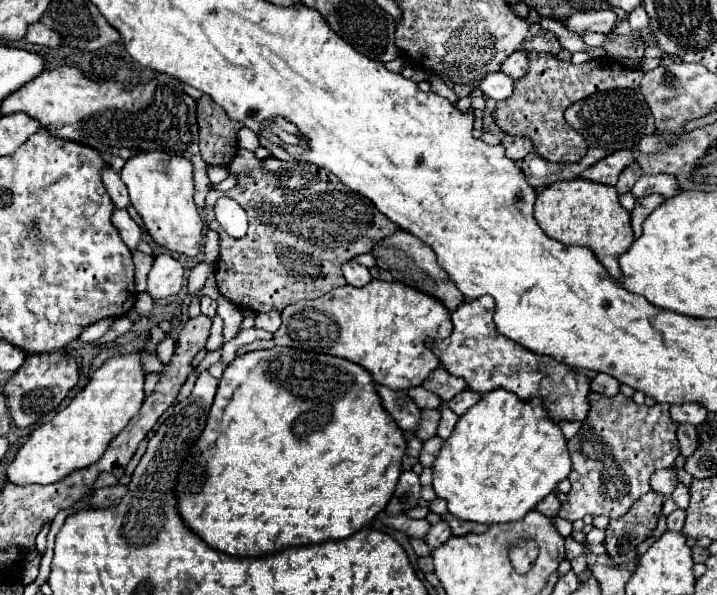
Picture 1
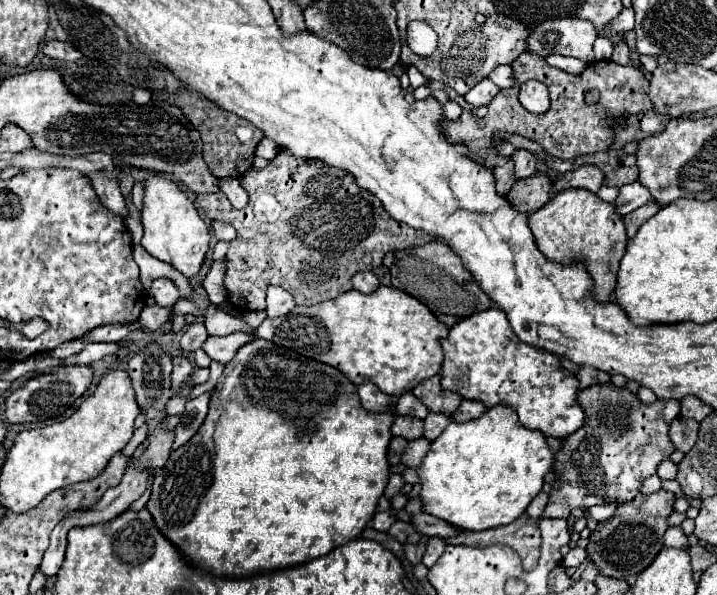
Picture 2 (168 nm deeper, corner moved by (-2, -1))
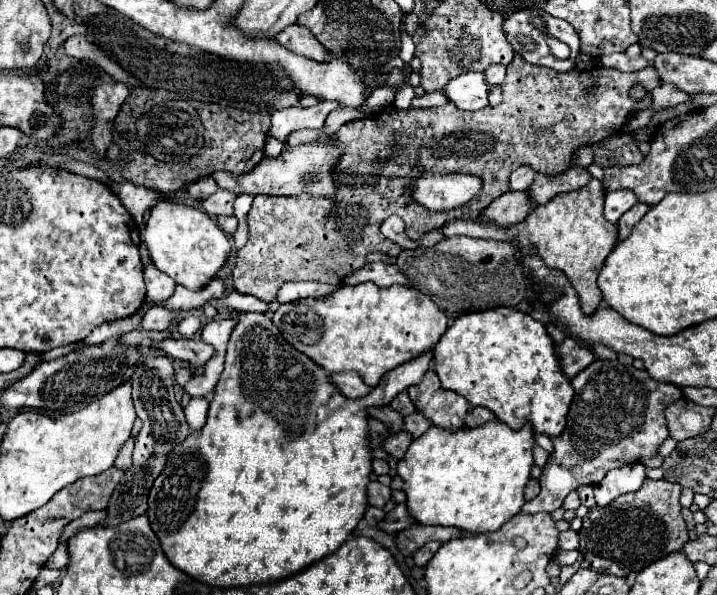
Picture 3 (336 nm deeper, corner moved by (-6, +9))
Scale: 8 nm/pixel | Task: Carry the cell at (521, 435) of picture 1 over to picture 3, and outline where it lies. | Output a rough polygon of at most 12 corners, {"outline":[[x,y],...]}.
{"outline":[[531,424],[431,426],[397,462],[411,518],[469,534],[525,504]]}

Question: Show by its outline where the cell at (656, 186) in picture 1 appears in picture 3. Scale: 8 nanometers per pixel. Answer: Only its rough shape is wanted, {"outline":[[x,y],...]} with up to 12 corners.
{"outline":[[631,190],[605,196],[605,218],[611,224],[637,202]]}

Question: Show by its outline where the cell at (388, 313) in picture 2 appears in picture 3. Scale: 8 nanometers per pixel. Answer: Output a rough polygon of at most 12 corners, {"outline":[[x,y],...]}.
{"outline":[[371,282],[281,304],[283,338],[371,388],[431,350],[447,316]]}

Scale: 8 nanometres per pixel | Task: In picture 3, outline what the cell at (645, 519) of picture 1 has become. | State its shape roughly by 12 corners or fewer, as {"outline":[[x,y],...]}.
{"outline":[[645,480],[593,506],[579,552],[625,578],[689,540],[681,486]]}

